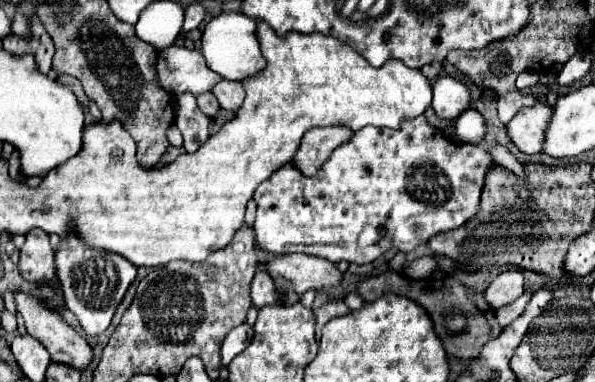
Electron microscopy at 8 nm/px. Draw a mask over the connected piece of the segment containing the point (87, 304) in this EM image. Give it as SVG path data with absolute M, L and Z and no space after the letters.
M69 229L69 239L63 239L55 249L55 267L57 277L63 285L67 309L79 317L81 327L87 335L101 335L111 325L119 303L137 277L137 265L117 253L81 243L73 229Z

